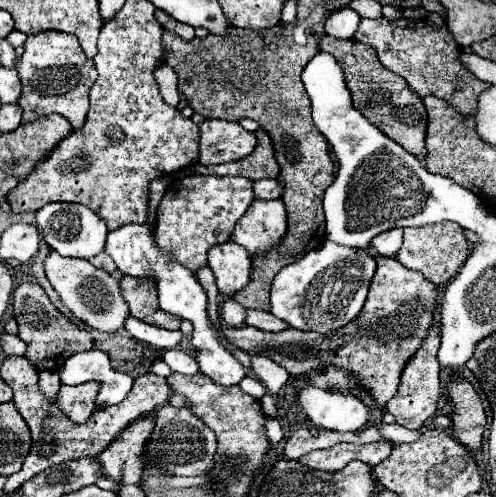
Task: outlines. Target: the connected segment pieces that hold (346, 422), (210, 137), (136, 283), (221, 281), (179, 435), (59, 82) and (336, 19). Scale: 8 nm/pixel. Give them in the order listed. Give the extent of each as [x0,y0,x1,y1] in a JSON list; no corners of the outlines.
[[299,387,369,431],[199,119,257,165],[121,277,181,329],[209,241,251,297],[143,405,217,477],[17,31,97,131],[325,7,361,39]]

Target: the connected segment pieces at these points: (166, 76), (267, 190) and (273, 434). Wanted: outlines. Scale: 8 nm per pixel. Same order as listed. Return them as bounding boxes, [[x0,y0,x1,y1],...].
[[155,65,179,107],[253,179,285,199],[265,417,283,445]]

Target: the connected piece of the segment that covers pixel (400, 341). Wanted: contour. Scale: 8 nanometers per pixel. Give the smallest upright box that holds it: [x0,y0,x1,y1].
[225,257,437,407]

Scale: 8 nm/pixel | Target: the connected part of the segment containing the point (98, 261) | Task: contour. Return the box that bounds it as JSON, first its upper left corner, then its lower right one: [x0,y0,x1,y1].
[89,253,117,273]

